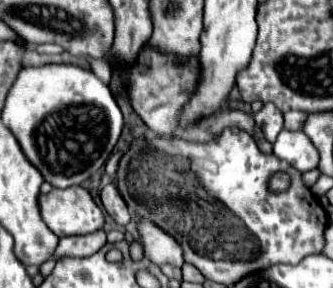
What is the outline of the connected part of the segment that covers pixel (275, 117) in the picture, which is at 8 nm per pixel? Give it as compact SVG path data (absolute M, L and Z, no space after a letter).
M266 102L264 108L254 114L254 122L256 122L256 126L260 126L260 130L264 132L268 142L274 142L276 136L280 134L280 130L284 128L282 112L272 102Z

